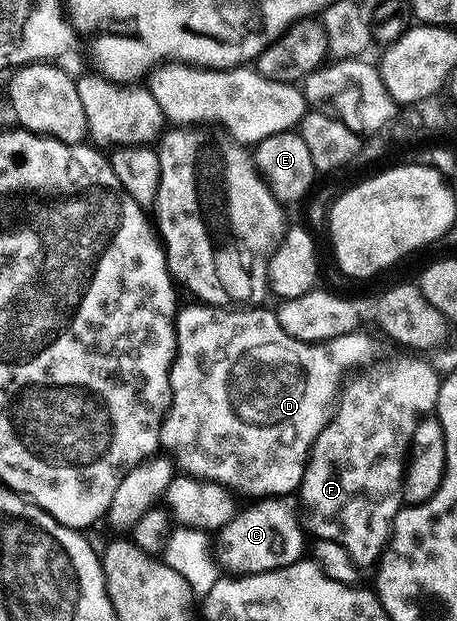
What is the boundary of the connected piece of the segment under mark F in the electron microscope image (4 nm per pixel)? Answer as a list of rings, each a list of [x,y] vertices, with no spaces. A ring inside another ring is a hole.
[[[400,353],[395,359],[386,359],[371,371],[362,371],[354,380],[341,388],[340,398],[333,408],[329,423],[316,437],[306,460],[306,472],[302,478],[301,506],[311,511],[318,519],[330,523],[329,534],[342,543],[350,554],[355,568],[373,568],[381,559],[394,519],[402,510],[402,477],[406,474],[408,452],[414,441],[414,430],[423,418],[438,406],[440,374],[429,363],[429,358],[418,353]]]

